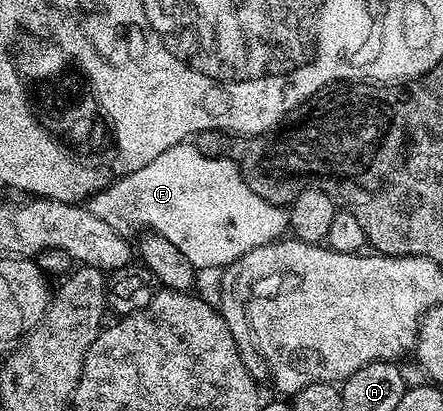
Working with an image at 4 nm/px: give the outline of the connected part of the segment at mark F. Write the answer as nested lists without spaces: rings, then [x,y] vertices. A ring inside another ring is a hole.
[[[190,142],[173,145],[165,149],[161,157],[153,157],[149,165],[141,165],[141,169],[120,176],[116,183],[108,182],[86,200],[85,205],[93,213],[93,217],[105,221],[105,225],[109,225],[118,235],[124,237],[136,234],[131,223],[144,223],[147,226],[144,228],[165,237],[165,241],[169,241],[170,244],[177,245],[177,249],[185,253],[185,257],[196,269],[225,269],[231,263],[236,263],[245,253],[265,245],[269,240],[278,241],[284,238],[291,226],[288,208],[278,207],[257,197],[257,193],[249,189],[236,163],[228,159],[205,157],[205,153],[200,151],[195,151],[193,155]],[[191,155],[199,162],[199,195],[191,195]]]

